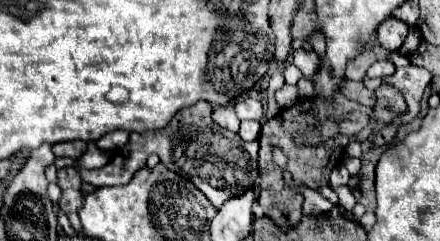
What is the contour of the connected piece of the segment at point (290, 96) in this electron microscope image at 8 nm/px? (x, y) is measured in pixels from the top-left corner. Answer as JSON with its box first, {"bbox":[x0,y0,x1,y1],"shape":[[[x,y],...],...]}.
{"bbox":[276,86,296,108],"shape":[[[282,86],[278,92],[276,92],[276,102],[280,108],[288,108],[296,102],[296,96],[294,96],[294,86]]]}

